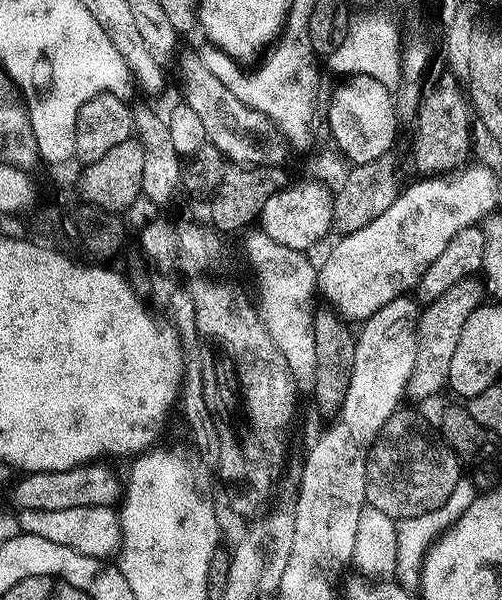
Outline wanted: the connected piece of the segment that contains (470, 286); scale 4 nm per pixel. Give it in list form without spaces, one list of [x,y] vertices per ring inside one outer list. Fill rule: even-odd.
[[[467,278],[454,284],[442,296],[434,301],[427,303],[421,309],[417,319],[418,333],[418,358],[414,363],[414,372],[410,375],[409,395],[415,396],[416,399],[422,400],[425,396],[434,396],[438,391],[445,389],[448,384],[449,367],[452,365],[452,356],[456,354],[456,342],[460,342],[460,330],[464,330],[464,322],[468,322],[468,314],[472,314],[472,310],[476,310],[478,305],[483,303],[484,288],[481,283],[477,284],[476,279]]]

